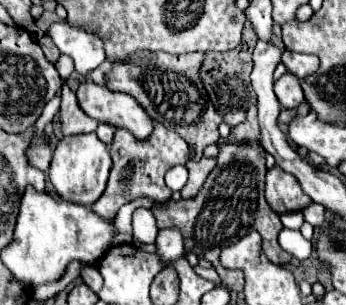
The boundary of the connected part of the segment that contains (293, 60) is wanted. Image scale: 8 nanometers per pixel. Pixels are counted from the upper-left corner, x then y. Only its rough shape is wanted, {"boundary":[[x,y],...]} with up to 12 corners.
{"boundary":[[286,50],[288,72],[306,78],[318,70],[318,58]]}

